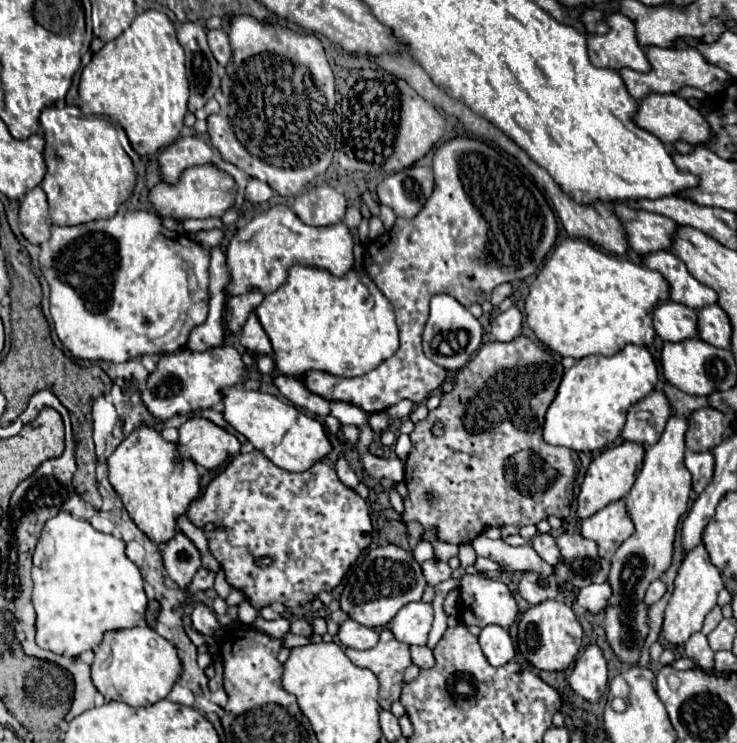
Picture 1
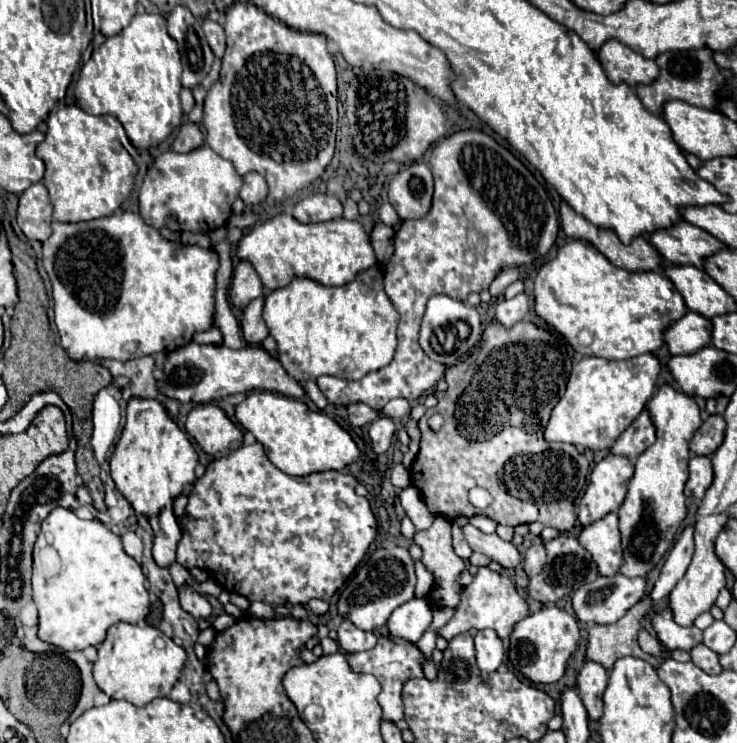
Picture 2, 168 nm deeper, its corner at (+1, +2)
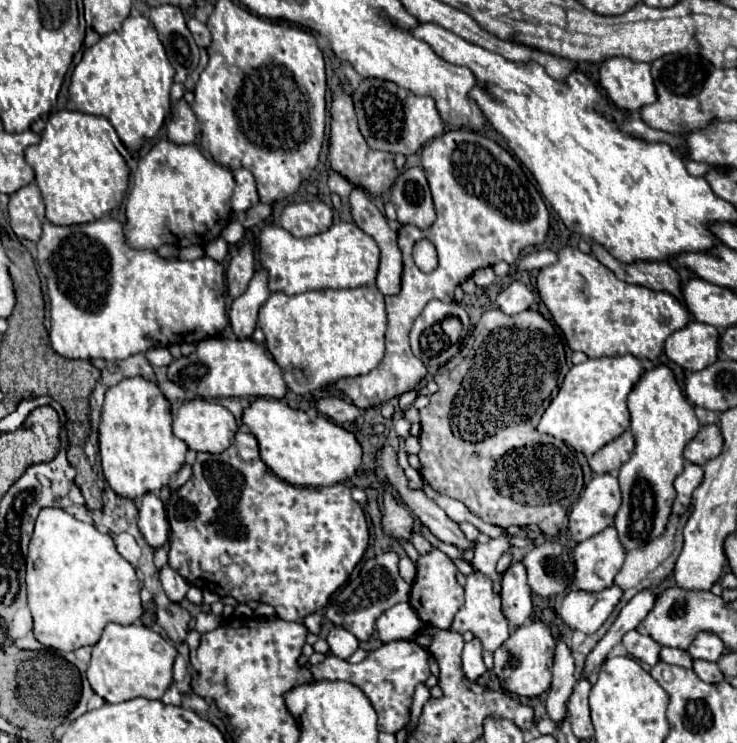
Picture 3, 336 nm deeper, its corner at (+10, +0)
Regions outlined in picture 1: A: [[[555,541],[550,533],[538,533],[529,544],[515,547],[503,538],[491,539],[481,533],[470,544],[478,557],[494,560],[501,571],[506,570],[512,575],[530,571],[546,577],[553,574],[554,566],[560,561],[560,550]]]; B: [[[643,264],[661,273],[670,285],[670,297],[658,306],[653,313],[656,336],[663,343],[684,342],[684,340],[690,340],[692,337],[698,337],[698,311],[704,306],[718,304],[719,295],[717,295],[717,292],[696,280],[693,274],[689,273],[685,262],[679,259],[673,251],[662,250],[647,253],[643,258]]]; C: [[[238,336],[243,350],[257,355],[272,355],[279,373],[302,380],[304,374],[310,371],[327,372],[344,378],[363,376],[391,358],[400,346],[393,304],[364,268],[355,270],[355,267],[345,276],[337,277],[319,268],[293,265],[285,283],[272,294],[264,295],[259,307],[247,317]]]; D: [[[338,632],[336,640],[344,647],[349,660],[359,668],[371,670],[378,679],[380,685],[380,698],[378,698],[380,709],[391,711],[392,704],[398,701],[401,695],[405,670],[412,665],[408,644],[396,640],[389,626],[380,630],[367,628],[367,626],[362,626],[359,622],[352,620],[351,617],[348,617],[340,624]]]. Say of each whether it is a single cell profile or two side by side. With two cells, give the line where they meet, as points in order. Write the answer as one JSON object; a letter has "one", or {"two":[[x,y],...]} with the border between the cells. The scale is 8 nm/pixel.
{"A":{"two":[[530,543],[534,551],[553,567]]},"B":{"two":[[668,298],[683,304],[697,311]]},"C":{"two":[[254,310],[258,322],[269,339],[272,354]]},"D":{"two":[[379,630],[378,642],[373,647],[369,649],[346,647],[344,649]]}}

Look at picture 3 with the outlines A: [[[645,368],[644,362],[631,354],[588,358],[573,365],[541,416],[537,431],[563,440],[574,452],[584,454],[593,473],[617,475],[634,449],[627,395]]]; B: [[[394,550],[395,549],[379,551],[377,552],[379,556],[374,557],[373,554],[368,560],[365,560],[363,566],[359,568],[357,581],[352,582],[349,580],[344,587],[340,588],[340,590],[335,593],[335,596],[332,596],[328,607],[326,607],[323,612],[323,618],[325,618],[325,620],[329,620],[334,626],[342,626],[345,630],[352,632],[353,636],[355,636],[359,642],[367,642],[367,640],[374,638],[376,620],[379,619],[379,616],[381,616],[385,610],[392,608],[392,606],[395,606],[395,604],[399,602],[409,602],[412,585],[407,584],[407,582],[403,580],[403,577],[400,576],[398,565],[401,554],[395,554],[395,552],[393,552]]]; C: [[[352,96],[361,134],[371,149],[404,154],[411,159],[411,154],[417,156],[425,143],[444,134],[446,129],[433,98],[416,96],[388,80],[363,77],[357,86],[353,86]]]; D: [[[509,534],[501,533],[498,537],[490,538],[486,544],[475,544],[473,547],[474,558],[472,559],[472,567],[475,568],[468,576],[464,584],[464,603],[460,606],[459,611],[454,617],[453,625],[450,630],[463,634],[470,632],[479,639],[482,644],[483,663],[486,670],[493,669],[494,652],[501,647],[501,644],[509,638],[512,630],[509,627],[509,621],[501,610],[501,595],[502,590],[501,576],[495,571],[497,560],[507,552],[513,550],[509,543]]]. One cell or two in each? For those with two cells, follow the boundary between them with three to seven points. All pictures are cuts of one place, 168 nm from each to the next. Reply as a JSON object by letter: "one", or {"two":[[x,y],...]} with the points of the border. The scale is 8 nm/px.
{"A":{"two":[[628,431],[626,430],[603,445],[588,459]]},"B":"one","C":"one","D":{"two":[[474,570],[478,569],[481,571],[491,581],[493,589],[498,594]]}}

